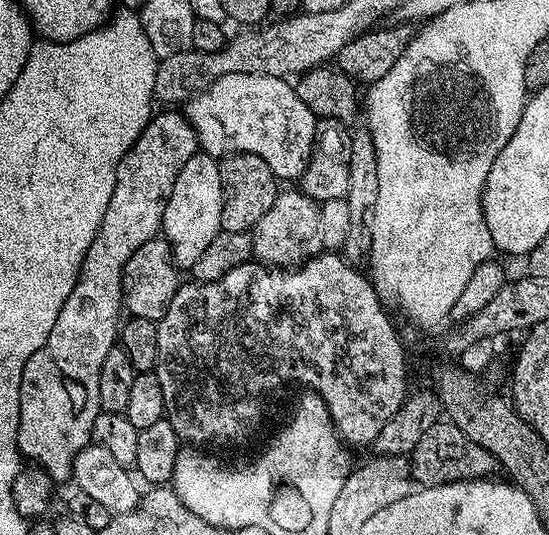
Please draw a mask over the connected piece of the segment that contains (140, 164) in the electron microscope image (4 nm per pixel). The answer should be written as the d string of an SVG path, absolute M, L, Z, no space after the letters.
M164 109L164 112L153 114L151 121L142 129L138 141L122 157L118 165L118 173L114 181L114 193L110 196L110 205L106 205L106 217L102 217L102 225L86 253L80 266L80 276L66 297L66 305L62 305L62 313L58 313L58 321L54 321L54 329L46 337L45 344L26 361L22 369L22 385L20 386L20 420L18 421L18 441L20 454L25 460L43 468L53 481L72 479L72 462L84 447L93 442L94 421L101 413L98 397L98 373L102 369L102 361L106 361L106 353L117 346L118 328L122 323L124 294L122 293L122 273L126 261L148 239L155 239L161 234L166 201L170 201L170 189L174 189L174 177L178 177L178 169L190 161L198 153L196 134L187 114L180 115L176 109Z

